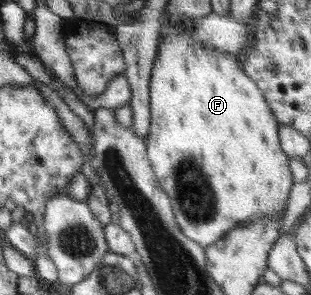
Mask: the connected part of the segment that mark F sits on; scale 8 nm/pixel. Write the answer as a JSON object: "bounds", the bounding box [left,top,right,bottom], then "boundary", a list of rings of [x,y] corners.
{"bounds":[146,31,294,248],"boundary":[[[183,31],[174,36],[160,37],[153,63],[151,79],[149,79],[151,125],[146,141],[146,157],[159,185],[169,196],[175,223],[177,223],[179,229],[193,242],[205,248],[234,230],[235,227],[243,227],[243,223],[251,223],[251,221],[257,221],[257,219],[283,220],[287,200],[289,199],[288,195],[291,186],[294,184],[292,171],[289,167],[290,157],[281,149],[279,143],[278,127],[280,124],[275,119],[263,92],[243,72],[240,57],[230,53],[218,52],[200,41],[194,40],[191,31]]]}

